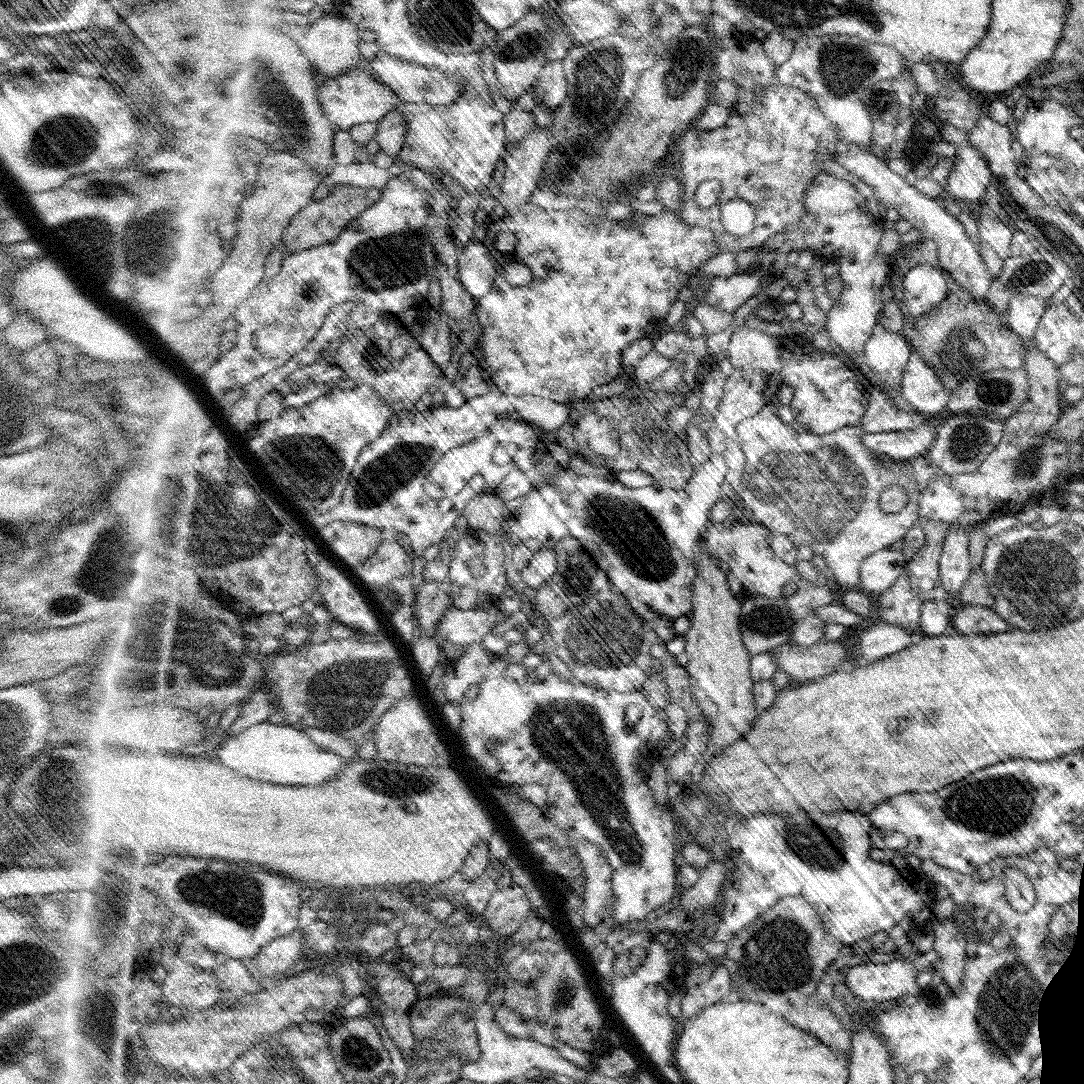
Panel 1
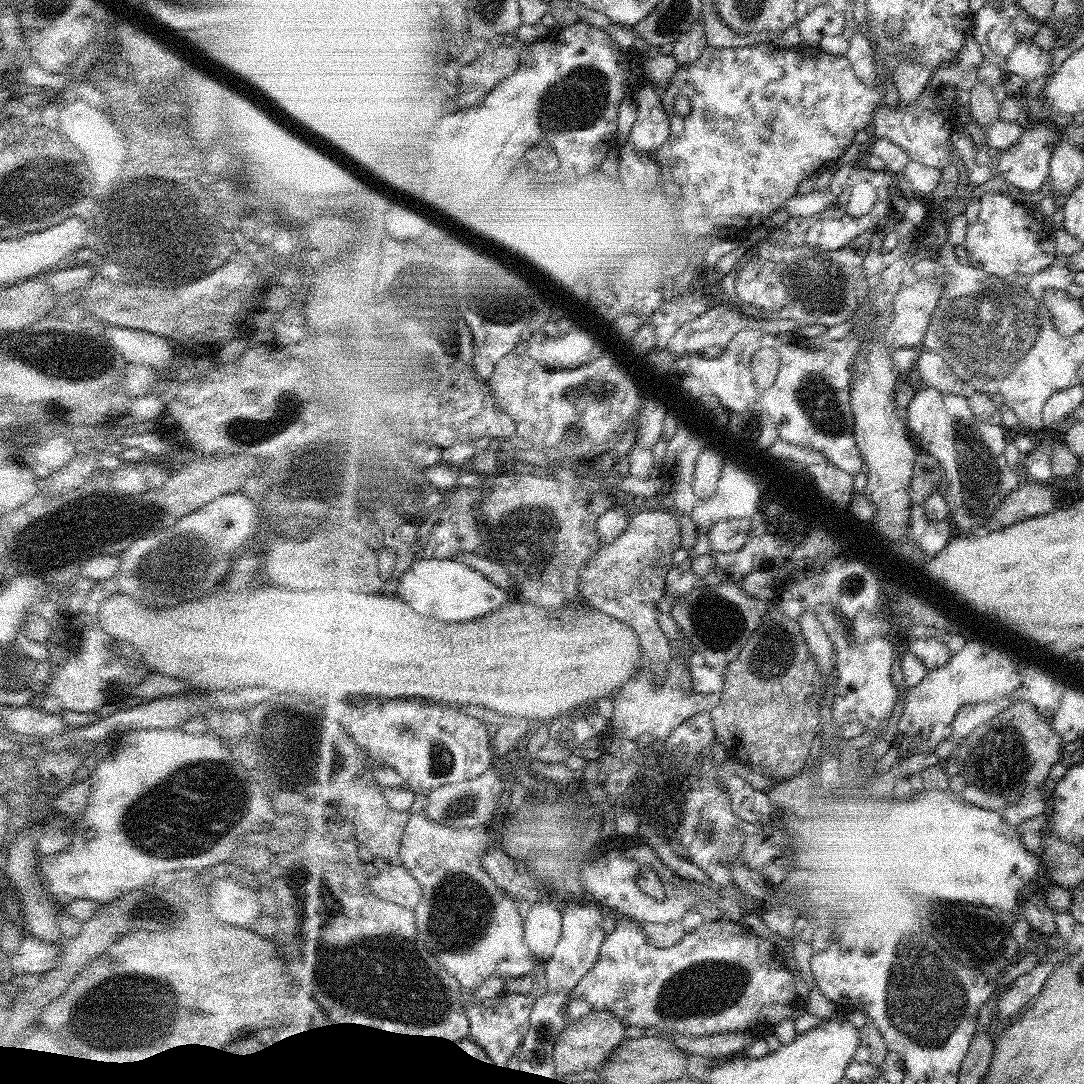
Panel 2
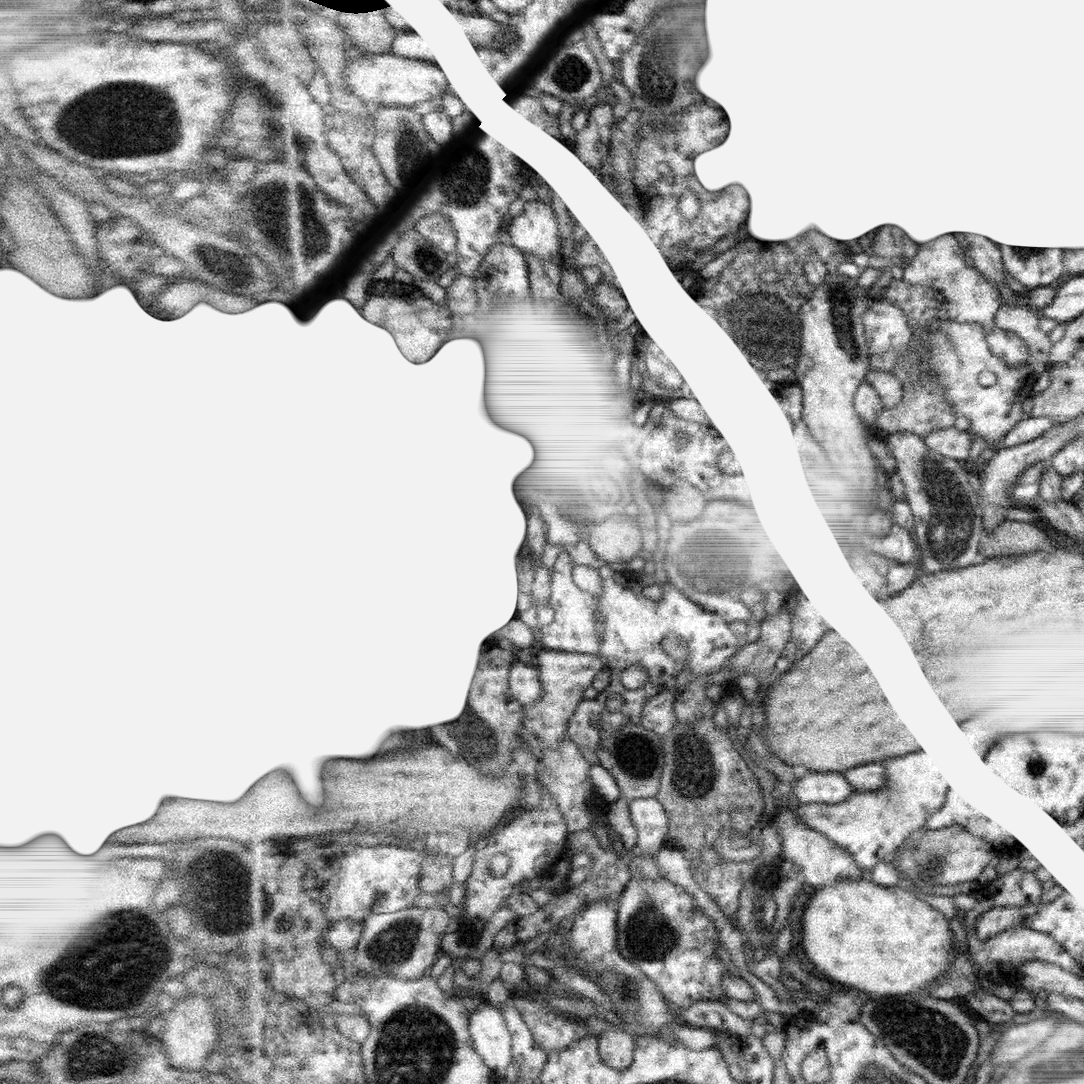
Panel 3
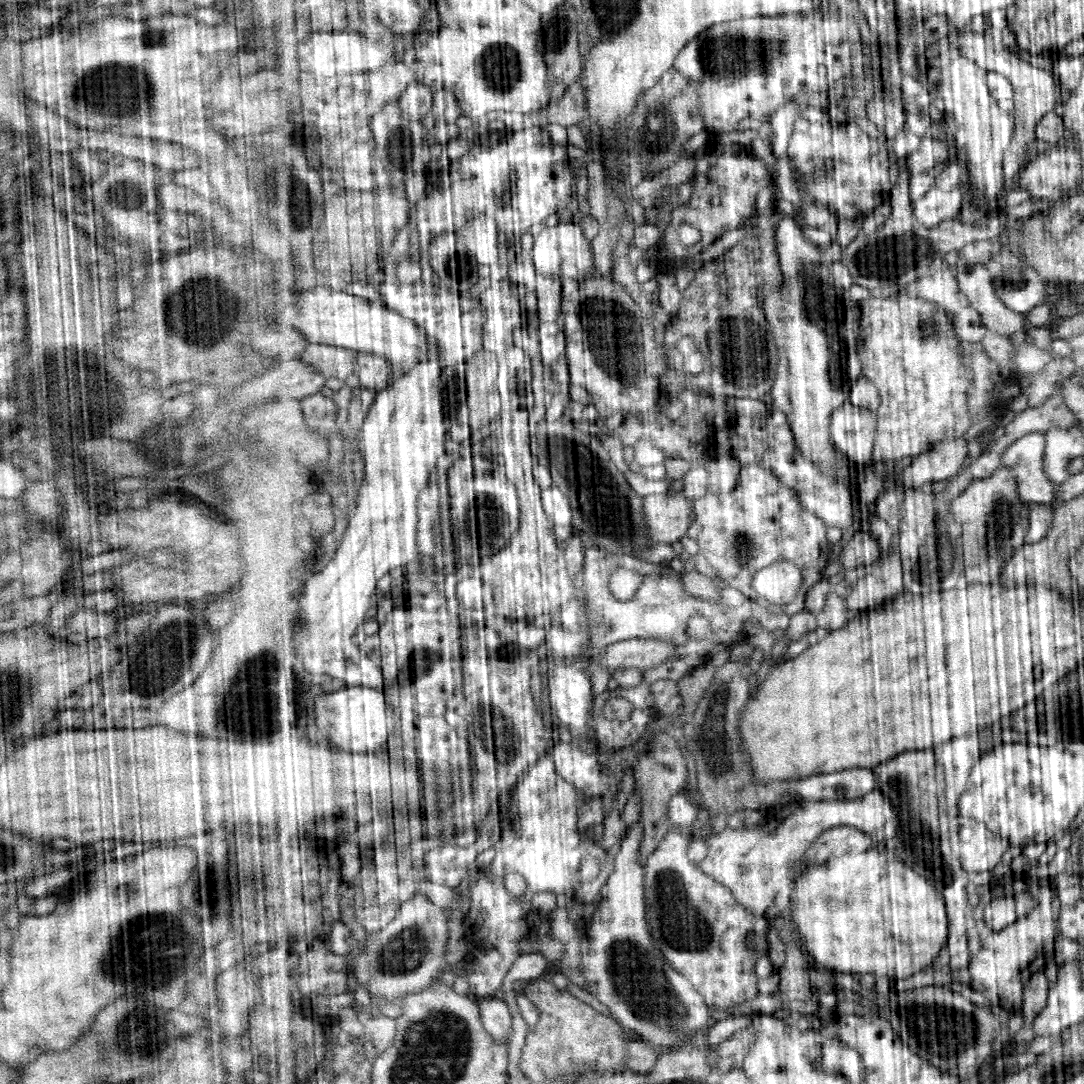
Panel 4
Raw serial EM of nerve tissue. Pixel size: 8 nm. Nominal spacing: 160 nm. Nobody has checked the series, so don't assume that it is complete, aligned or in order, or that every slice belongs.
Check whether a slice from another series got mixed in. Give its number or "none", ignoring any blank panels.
none

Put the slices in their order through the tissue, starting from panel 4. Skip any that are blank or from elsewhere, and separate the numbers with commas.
4, 3, 2, 1

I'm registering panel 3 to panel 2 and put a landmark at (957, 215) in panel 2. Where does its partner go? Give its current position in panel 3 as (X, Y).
(895, 259)

